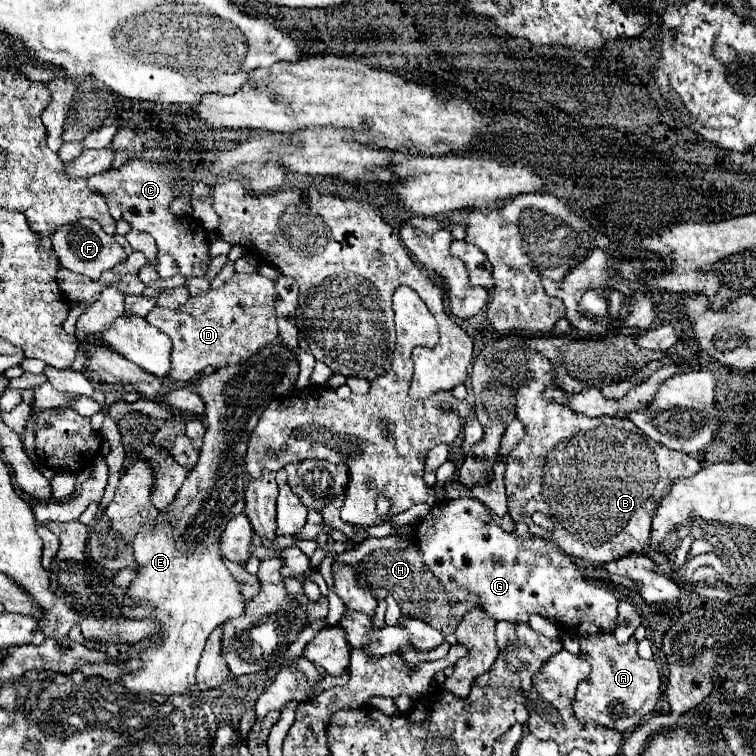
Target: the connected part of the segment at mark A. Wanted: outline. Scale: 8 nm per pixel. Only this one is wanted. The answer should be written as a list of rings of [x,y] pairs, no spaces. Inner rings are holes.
[[[612,634],[580,636],[580,656],[586,656],[592,672],[578,684],[574,712],[580,720],[594,720],[618,732],[634,730],[656,706],[660,698],[660,674],[654,660],[644,660],[636,652],[636,638],[618,644]]]

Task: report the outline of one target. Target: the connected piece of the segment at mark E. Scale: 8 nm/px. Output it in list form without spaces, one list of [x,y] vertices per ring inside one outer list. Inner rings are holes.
[[[164,510],[164,518],[160,522],[156,522],[150,512],[142,512],[142,516],[144,526],[132,542],[134,558],[140,568],[126,594],[152,604],[152,616],[160,620],[160,634],[164,634],[164,640],[162,646],[154,650],[142,650],[140,658],[144,668],[122,676],[122,684],[134,694],[188,694],[190,686],[196,682],[196,666],[210,632],[226,620],[242,616],[246,600],[240,592],[238,580],[224,564],[220,542],[198,552],[180,552],[174,542],[174,524],[178,524],[178,514]]]

